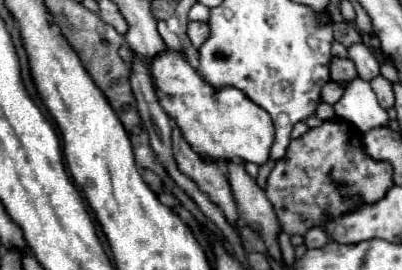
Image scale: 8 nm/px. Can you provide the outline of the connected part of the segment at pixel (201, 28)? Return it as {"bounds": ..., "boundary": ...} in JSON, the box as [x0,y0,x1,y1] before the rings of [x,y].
{"bounds":[189,21,209,47],"boundary":[[[191,21],[189,23],[189,39],[191,39],[191,43],[193,43],[193,47],[201,47],[205,41],[207,41],[207,37],[209,37],[209,25],[207,23],[197,23],[197,21]]]}

